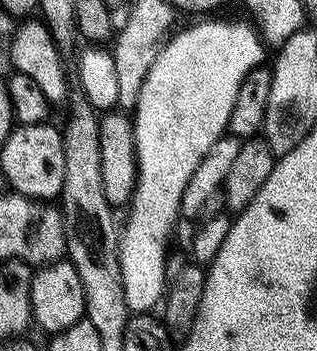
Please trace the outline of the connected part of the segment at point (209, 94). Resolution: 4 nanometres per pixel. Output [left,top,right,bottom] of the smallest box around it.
[120,19,263,314]

